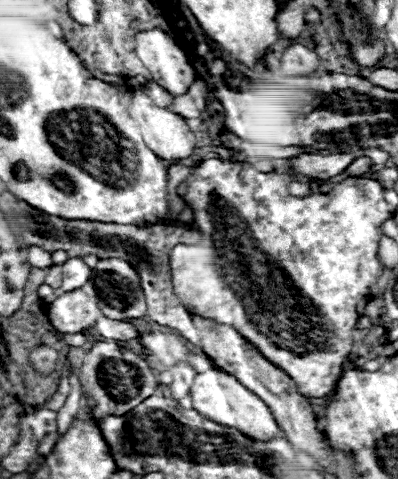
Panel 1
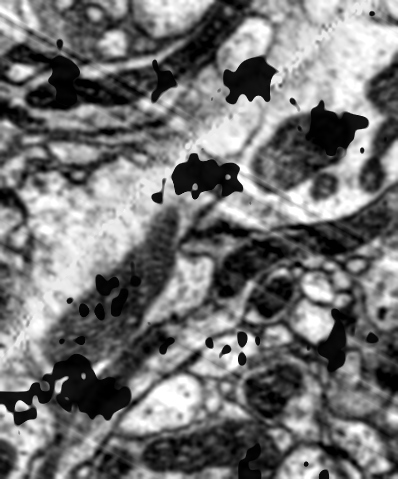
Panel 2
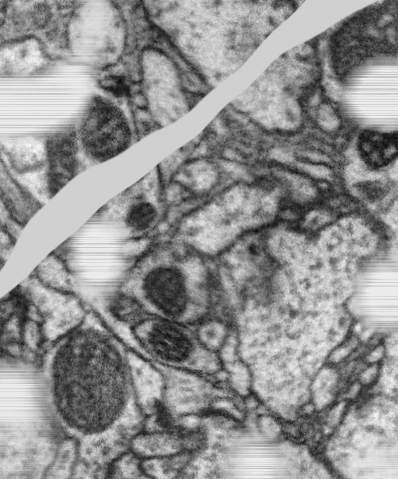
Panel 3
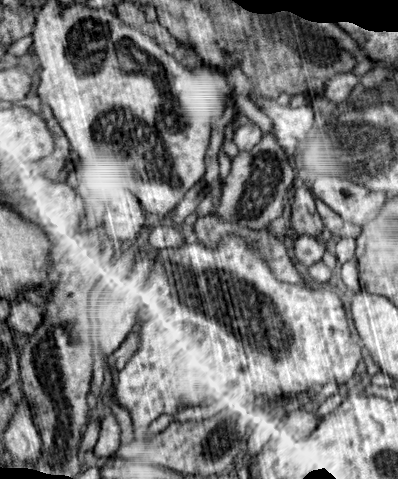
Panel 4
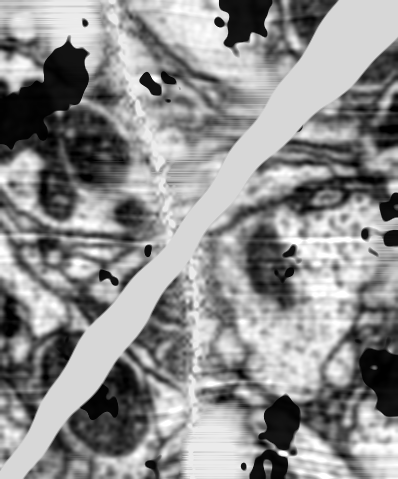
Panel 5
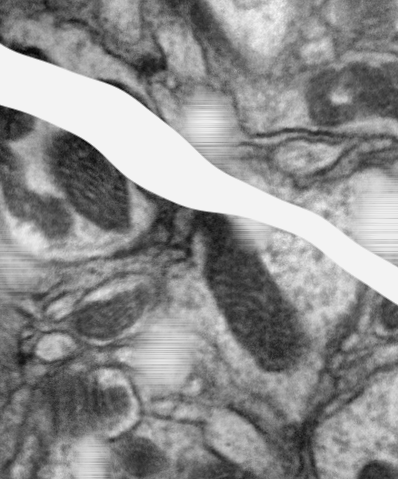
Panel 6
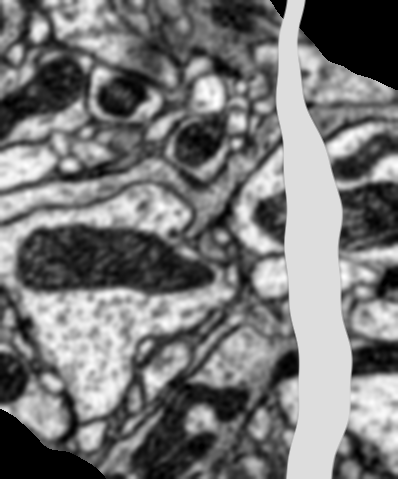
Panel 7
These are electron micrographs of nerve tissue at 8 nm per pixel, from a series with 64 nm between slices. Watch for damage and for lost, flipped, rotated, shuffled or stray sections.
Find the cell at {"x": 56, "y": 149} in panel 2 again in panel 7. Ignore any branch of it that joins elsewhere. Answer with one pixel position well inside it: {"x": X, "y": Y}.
{"x": 170, "y": 358}

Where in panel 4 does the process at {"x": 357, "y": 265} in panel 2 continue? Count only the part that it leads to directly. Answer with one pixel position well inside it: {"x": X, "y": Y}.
{"x": 245, "y": 106}

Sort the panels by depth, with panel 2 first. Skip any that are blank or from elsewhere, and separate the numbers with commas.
2, 1, 7, 6, 4, 5, 3

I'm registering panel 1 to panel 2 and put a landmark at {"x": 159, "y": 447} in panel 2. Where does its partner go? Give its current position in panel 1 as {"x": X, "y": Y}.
{"x": 229, "y": 439}

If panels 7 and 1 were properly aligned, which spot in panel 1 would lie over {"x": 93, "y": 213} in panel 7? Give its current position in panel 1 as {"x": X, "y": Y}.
{"x": 228, "y": 320}

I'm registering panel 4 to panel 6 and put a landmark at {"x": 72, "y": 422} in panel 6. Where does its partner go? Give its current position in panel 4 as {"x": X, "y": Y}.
{"x": 379, "y": 151}

